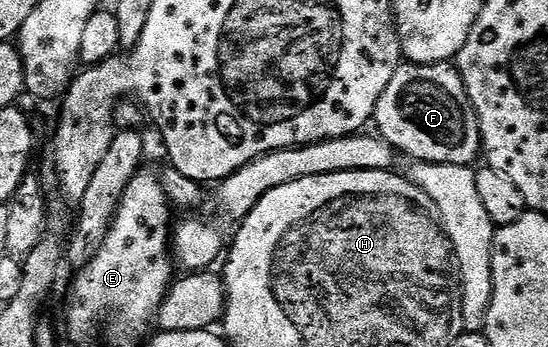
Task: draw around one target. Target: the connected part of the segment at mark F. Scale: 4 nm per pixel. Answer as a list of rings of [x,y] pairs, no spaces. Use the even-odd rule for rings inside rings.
[[[403,64],[391,76],[387,92],[377,105],[375,115],[376,133],[384,138],[394,151],[410,154],[410,159],[435,164],[455,164],[456,166],[473,166],[482,153],[481,125],[477,119],[471,100],[465,91],[461,75],[449,64]]]

